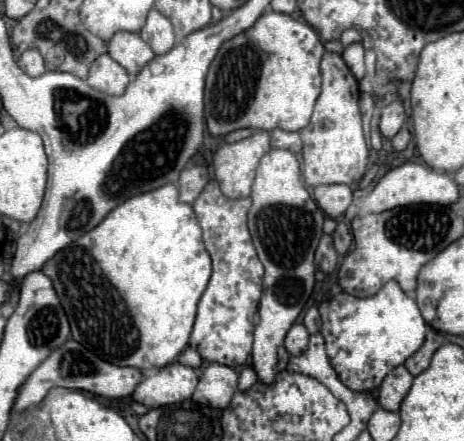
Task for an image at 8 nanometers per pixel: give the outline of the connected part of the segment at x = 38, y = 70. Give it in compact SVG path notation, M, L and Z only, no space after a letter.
M32 49L32 51L24 51L24 53L20 55L20 59L18 59L18 65L20 65L22 71L28 73L30 77L42 75L42 73L46 71L46 67L44 67L44 59L42 59L42 55L40 55L36 49Z

